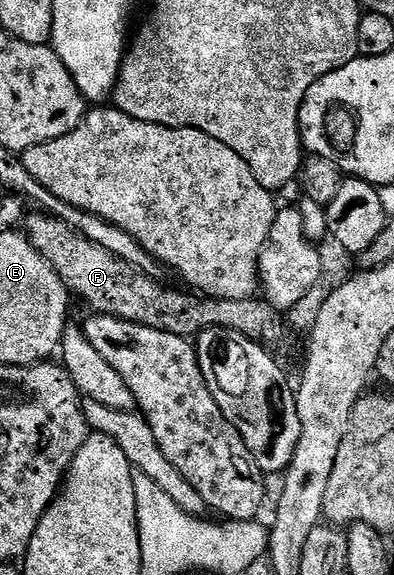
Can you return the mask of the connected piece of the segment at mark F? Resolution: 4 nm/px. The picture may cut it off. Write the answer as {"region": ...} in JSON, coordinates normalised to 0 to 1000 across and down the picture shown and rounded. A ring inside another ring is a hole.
{"region":[[[89,372],[63,384],[58,395],[76,426],[132,463],[137,475],[147,475],[170,506],[190,518],[195,513],[226,534],[226,543],[358,562],[381,572],[442,579],[472,591],[513,581],[523,572],[571,569],[579,576],[614,579],[627,590],[690,607],[698,597],[716,595],[731,583],[723,550],[657,518],[530,520],[472,503],[462,508],[414,499],[398,483],[332,464],[254,426],[239,426],[239,419],[208,412],[185,395],[135,374]]]}

